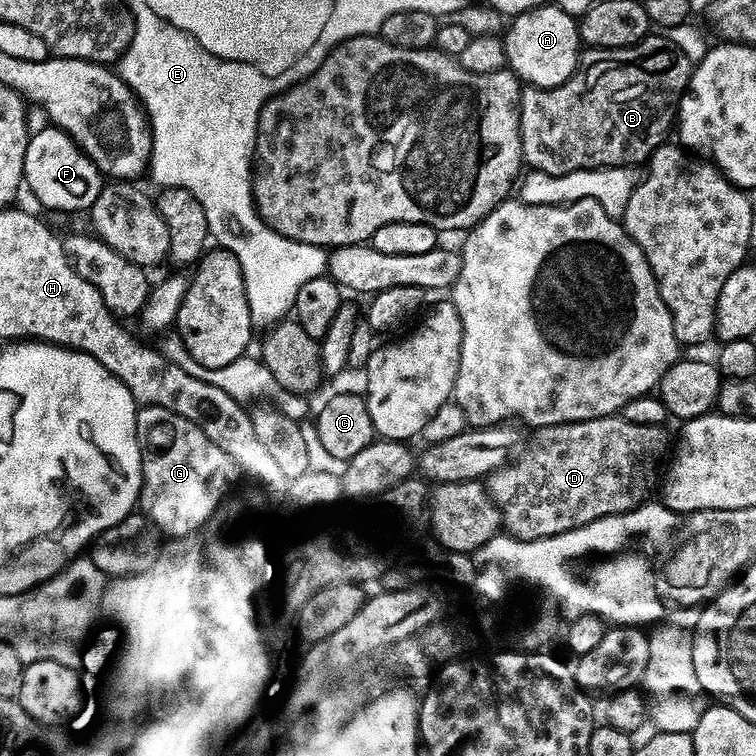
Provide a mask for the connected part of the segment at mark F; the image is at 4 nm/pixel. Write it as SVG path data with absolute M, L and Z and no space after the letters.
M44 126L40 133L29 135L24 154L24 184L36 195L40 204L60 212L91 209L102 187L102 173L79 144L55 126Z

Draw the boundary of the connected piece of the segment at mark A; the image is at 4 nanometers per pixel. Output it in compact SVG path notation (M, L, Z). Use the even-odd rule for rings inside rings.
M546 2L511 17L502 39L507 67L515 72L525 85L534 88L553 88L566 82L576 72L576 65L582 55L577 17L562 10L555 2Z

